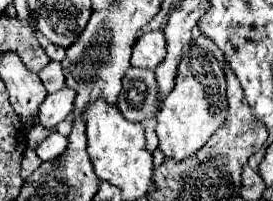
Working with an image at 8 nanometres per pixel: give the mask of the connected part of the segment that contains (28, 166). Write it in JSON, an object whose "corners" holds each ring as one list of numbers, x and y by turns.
{"corners":[[26,149,24,153,24,159,22,159,22,167,20,167,20,173,22,173,22,179,28,179,40,165,42,161,36,157,36,153,32,149]]}

